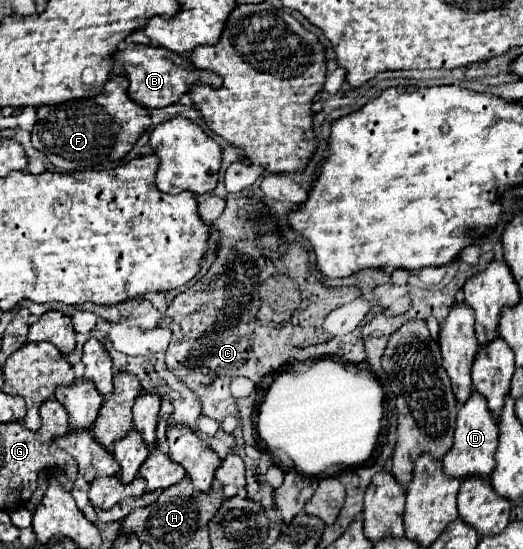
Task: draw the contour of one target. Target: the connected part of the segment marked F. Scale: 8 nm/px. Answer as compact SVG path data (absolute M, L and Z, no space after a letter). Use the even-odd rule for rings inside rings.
M113 75L105 83L103 91L95 99L83 101L81 107L39 107L37 123L31 131L33 147L41 151L59 171L109 169L111 163L131 151L135 141L151 123L147 109L127 97L127 85L127 77Z

